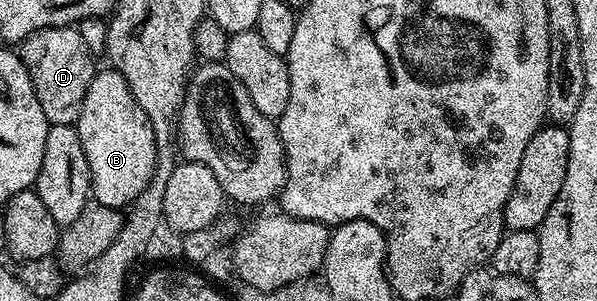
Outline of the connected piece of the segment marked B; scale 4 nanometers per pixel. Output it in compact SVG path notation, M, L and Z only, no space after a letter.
M104 67L96 72L89 91L85 91L77 128L85 159L89 159L92 198L110 209L130 206L145 191L155 170L155 140L145 111L118 71Z

